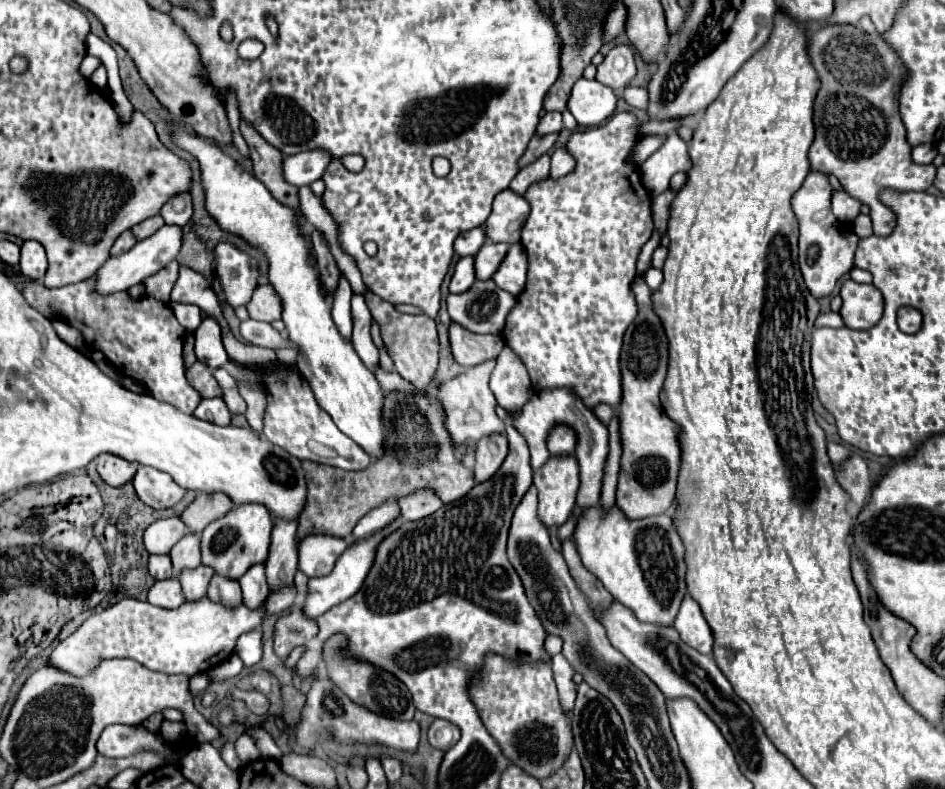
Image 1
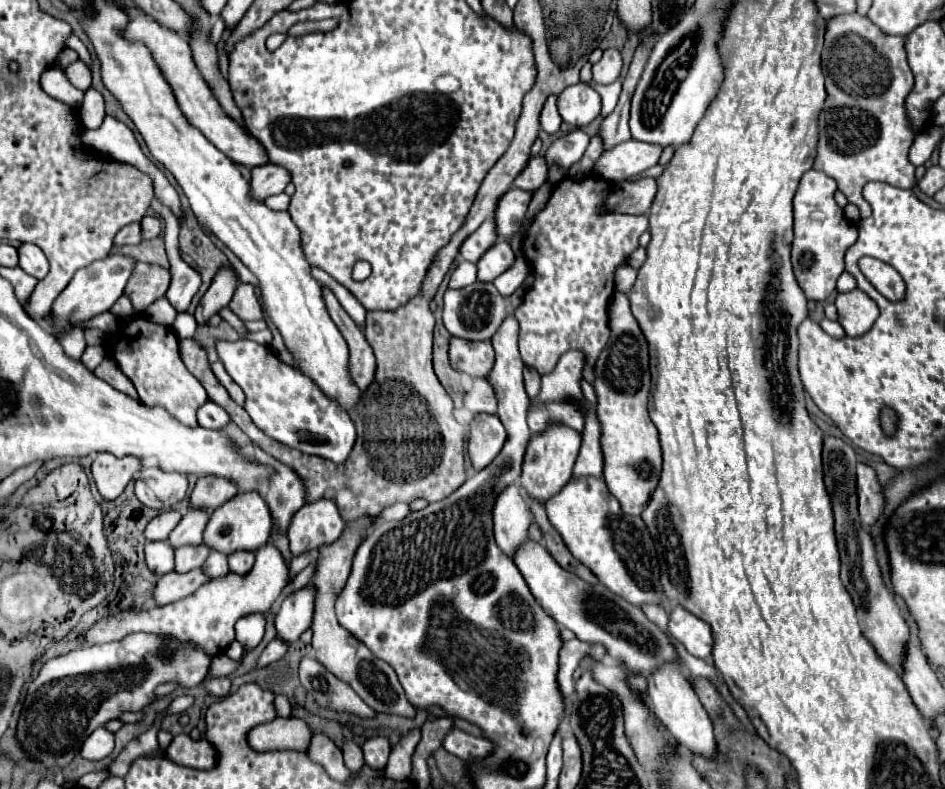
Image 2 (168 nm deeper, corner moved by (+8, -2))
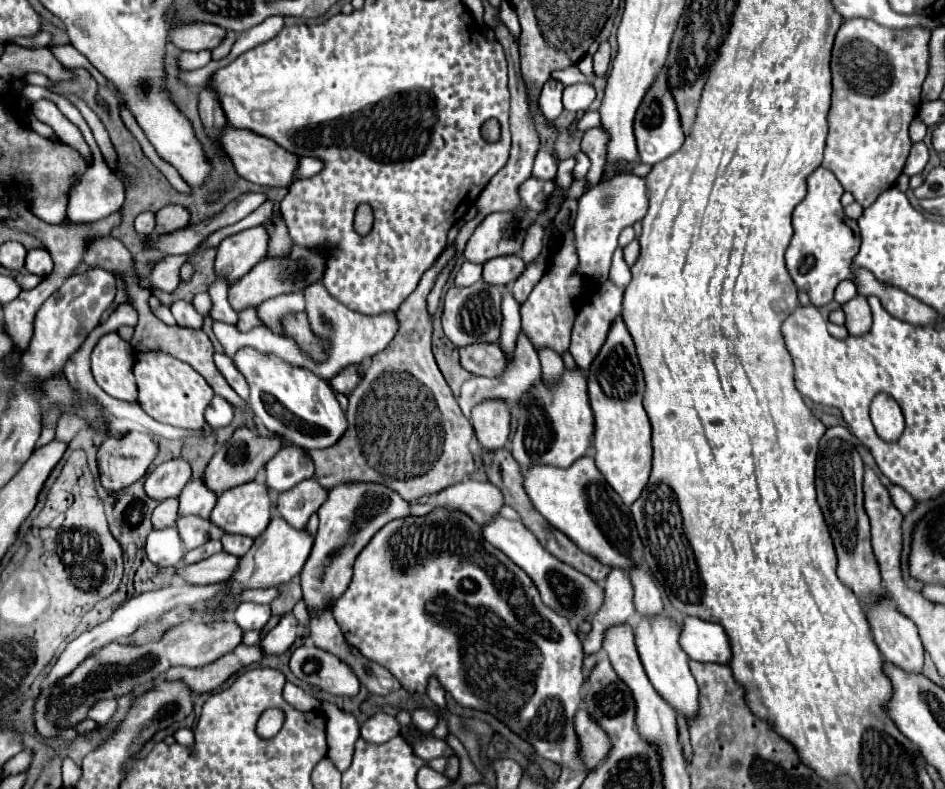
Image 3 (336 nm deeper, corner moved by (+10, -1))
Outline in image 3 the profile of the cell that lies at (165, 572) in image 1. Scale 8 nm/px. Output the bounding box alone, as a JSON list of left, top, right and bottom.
[146,527,184,567]

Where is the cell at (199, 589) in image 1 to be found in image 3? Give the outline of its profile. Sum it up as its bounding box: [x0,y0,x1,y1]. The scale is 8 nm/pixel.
[176,517,224,551]

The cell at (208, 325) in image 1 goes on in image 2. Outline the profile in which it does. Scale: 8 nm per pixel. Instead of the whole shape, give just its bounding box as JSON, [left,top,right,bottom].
[196,268,238,324]

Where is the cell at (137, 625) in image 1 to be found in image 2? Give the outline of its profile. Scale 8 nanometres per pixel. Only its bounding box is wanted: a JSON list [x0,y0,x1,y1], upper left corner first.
[84,544,290,654]

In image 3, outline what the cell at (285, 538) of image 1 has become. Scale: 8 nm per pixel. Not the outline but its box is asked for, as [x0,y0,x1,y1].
[266,445,314,493]

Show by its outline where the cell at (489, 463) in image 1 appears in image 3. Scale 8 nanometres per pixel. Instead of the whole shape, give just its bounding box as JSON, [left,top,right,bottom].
[472,401,510,451]

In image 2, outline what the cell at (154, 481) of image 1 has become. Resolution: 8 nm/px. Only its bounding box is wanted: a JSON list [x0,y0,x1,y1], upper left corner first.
[136,468,188,510]

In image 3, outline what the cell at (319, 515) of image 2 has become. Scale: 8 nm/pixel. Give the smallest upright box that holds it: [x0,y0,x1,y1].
[278,479,328,529]

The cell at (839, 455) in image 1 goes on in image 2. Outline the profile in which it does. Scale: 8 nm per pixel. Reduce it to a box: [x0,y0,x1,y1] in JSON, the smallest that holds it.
[822,436,910,672]

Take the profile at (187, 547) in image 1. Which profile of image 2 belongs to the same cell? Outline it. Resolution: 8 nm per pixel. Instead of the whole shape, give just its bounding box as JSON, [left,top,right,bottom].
[170,506,210,548]

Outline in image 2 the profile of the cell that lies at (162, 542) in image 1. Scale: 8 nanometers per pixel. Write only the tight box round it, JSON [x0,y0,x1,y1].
[146,510,182,540]

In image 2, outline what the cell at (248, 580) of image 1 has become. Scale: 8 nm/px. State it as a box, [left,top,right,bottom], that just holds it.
[228,550,254,572]

